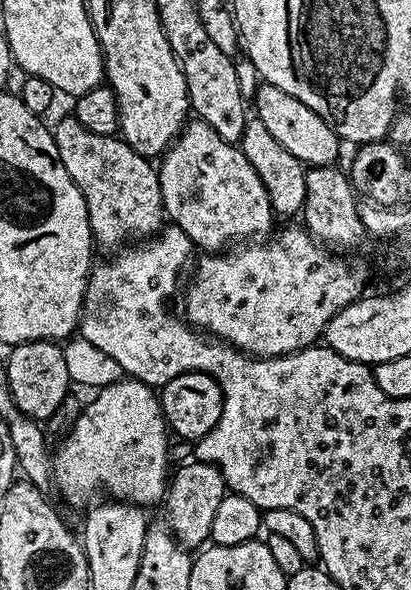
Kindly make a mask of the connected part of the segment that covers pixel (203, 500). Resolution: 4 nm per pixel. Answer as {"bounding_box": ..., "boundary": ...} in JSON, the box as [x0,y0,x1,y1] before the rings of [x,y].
{"bounding_box":[164,459,228,550],"boundary":[[[191,459],[189,463],[175,476],[173,473],[169,477],[168,491],[164,497],[164,505],[166,504],[164,523],[183,548],[194,550],[209,541],[212,517],[215,516],[220,502],[228,495],[228,489],[224,482],[224,474],[220,474],[217,466],[196,459]]]}

